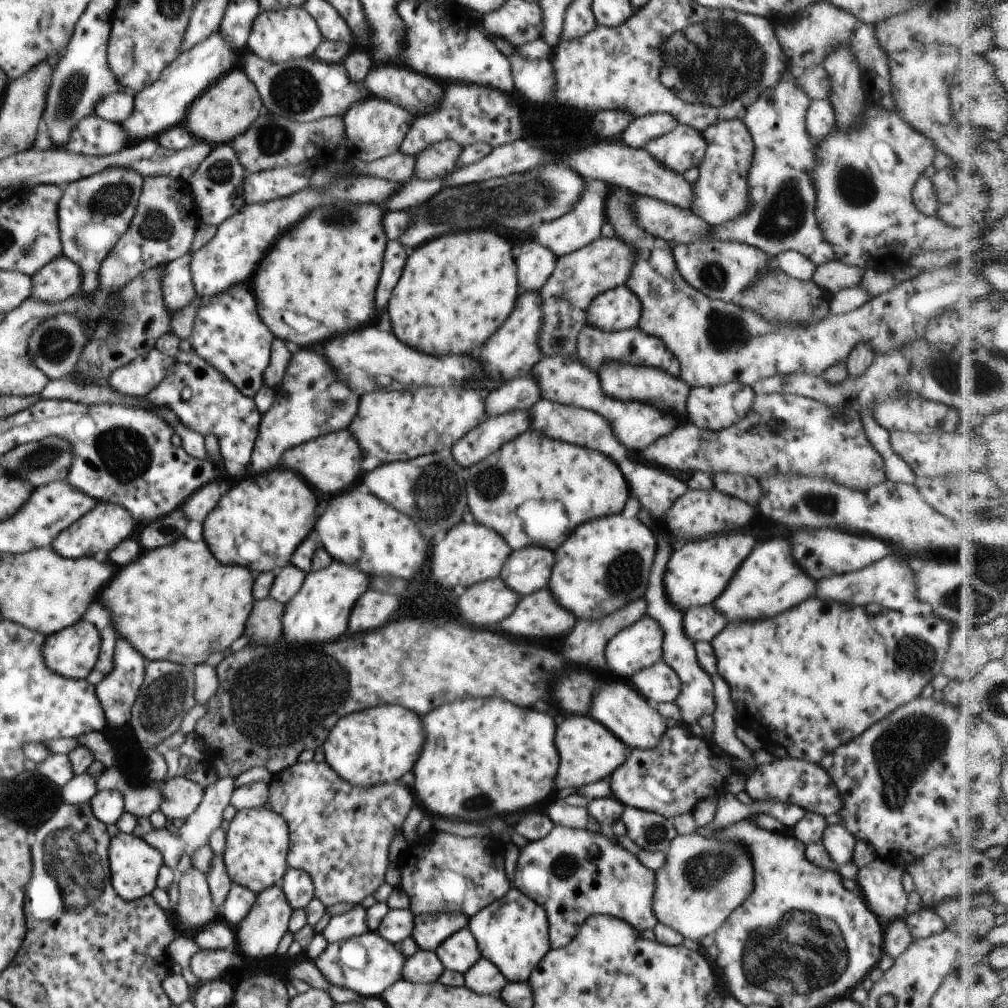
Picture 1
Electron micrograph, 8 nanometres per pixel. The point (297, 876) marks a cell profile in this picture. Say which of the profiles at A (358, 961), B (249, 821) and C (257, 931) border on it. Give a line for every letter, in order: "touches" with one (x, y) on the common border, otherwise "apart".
A: apart
B: touches (283, 875)
C: touches (285, 897)

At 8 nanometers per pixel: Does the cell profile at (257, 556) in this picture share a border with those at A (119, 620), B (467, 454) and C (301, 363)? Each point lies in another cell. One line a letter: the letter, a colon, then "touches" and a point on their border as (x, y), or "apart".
A: touches (223, 562)
B: apart
C: touches (264, 472)

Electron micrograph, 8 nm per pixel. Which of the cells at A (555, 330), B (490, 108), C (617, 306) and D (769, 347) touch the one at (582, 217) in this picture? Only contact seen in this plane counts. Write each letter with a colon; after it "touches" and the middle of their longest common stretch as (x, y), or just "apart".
A: touches (580, 248)
B: apart
C: apart
D: touches (604, 203)

